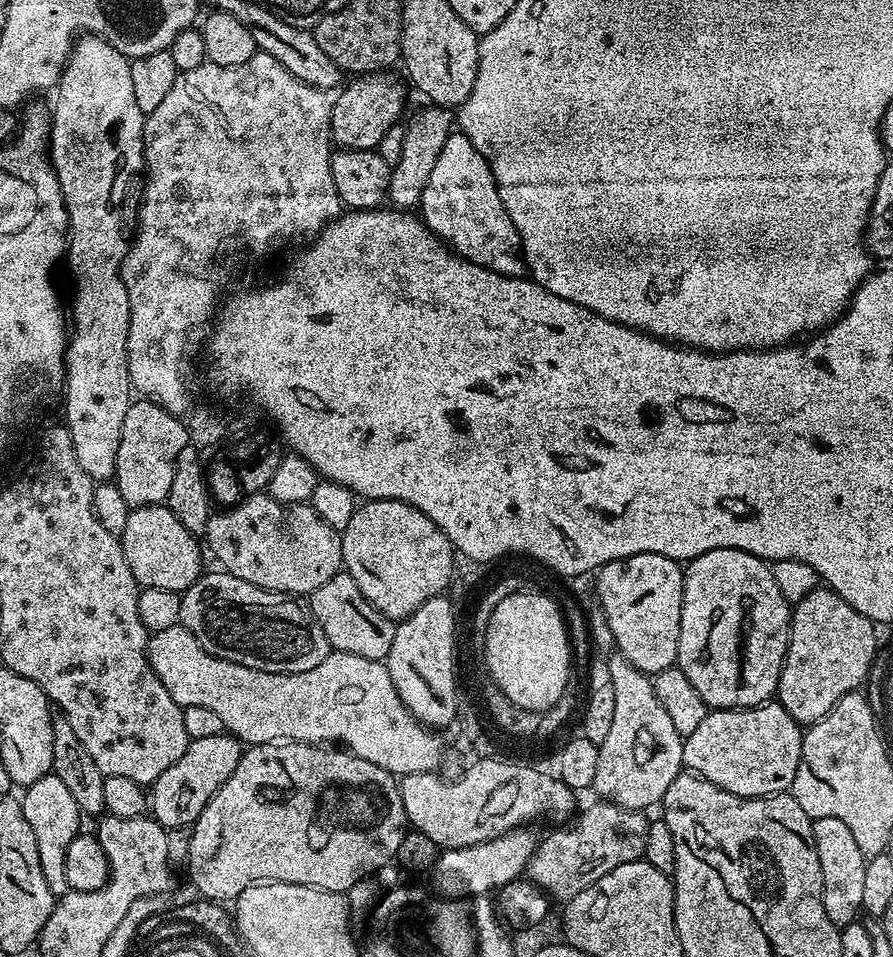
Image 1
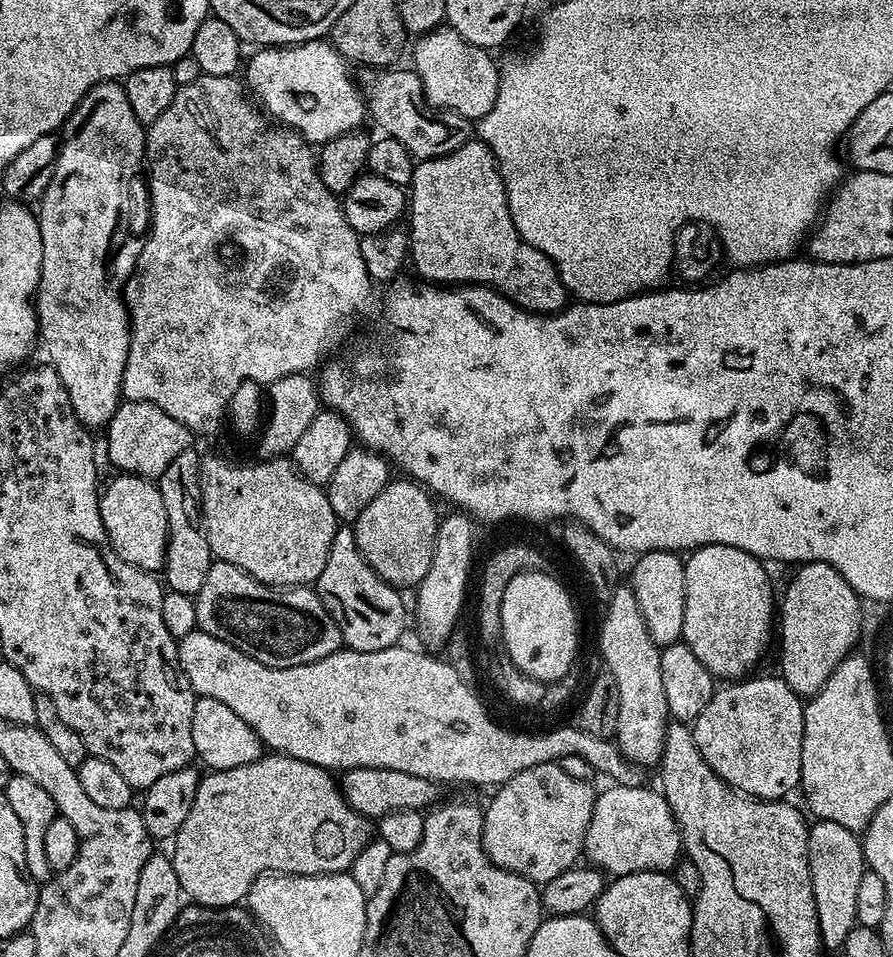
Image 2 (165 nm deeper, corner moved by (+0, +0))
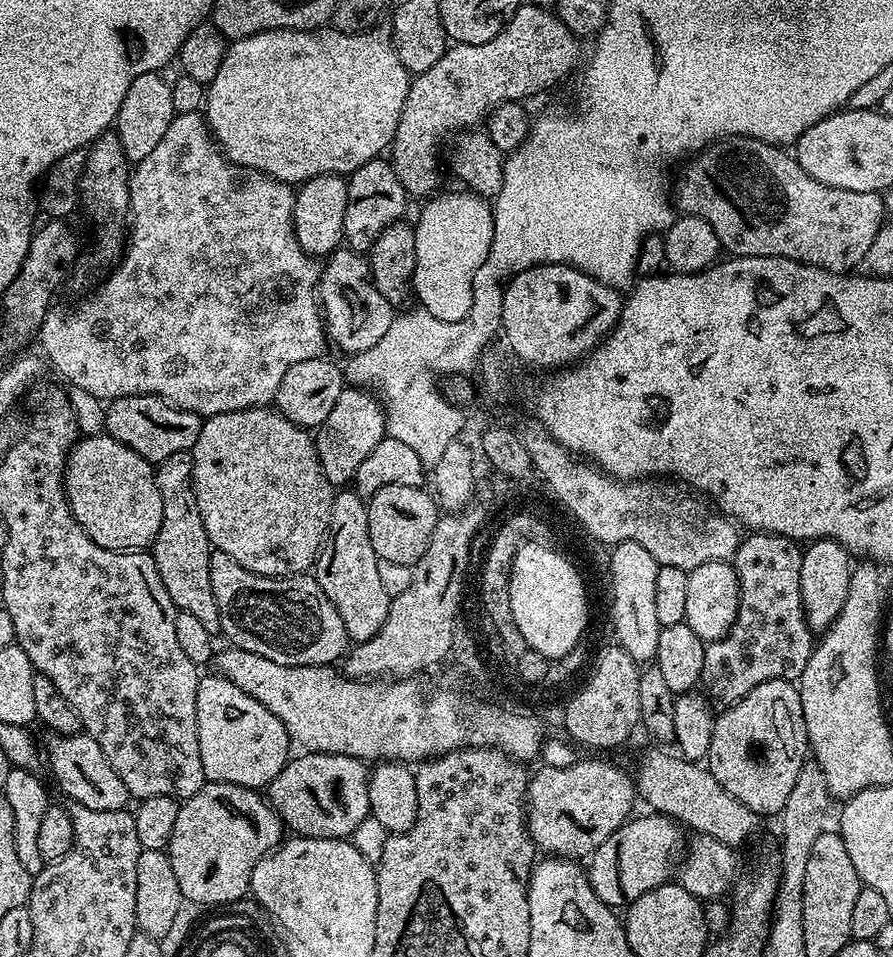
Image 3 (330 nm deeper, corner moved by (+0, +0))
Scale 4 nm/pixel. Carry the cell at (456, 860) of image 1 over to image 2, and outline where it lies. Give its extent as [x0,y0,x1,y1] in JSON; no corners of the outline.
[482,762,597,886]

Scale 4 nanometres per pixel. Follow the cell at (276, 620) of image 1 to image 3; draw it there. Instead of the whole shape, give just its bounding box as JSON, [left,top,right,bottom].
[210,550,349,666]

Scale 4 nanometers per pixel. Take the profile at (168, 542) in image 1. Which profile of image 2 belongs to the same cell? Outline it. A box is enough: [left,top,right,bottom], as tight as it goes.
[100,474,168,574]

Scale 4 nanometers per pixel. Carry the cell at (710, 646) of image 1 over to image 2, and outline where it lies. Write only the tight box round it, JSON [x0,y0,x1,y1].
[682,544,774,682]

